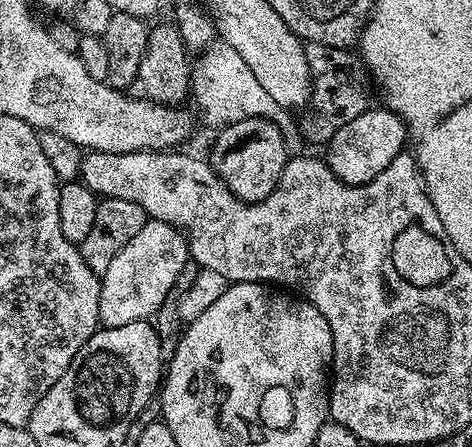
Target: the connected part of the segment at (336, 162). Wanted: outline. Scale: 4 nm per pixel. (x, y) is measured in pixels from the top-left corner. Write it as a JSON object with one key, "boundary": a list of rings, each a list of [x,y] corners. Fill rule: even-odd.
{"boundary":[[[370,107],[351,123],[346,123],[335,131],[323,153],[323,160],[343,183],[366,185],[375,179],[406,148],[407,126],[398,113],[388,107]]]}

